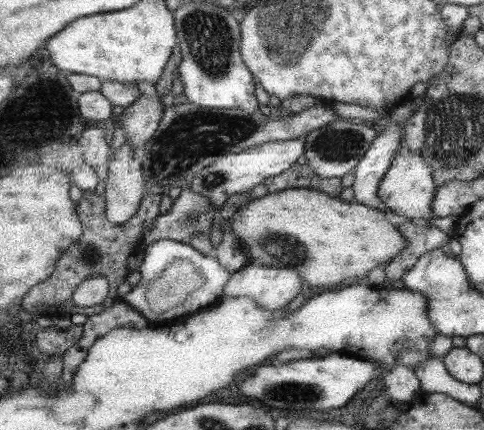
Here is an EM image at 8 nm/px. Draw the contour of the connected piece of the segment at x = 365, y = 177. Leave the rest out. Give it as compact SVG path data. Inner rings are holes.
M407 99L403 101L403 103L398 104L390 110L390 118L387 116L387 118L382 121L386 122L384 126L377 126L377 135L370 143L369 149L362 155L362 158L354 167L354 181L351 185L356 203L367 205L368 207L376 208L384 212L384 216L387 217L387 220L396 227L400 226L400 224L404 224L404 222L407 222L408 220L400 215L392 214L390 210L386 210L383 204L380 203L380 197L376 190L378 189L379 182L383 179L383 176L387 174L388 167L391 166L392 160L395 158L395 152L400 138L398 128L400 128L400 122L405 122L410 116L410 108L410 100Z

